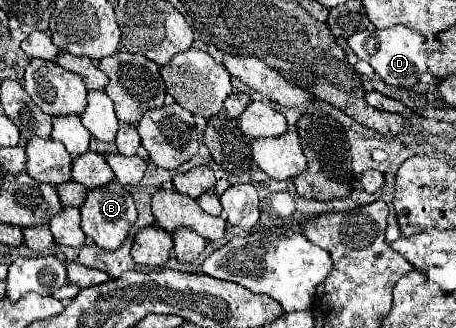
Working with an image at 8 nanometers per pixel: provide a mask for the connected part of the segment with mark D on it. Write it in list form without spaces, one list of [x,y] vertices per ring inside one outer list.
[[[395,25],[387,29],[375,29],[375,31],[361,31],[355,33],[347,39],[349,47],[355,51],[355,55],[363,61],[367,61],[375,73],[389,85],[399,85],[399,87],[413,87],[423,73],[429,71],[429,43],[425,41],[423,35],[411,31],[409,27]]]

